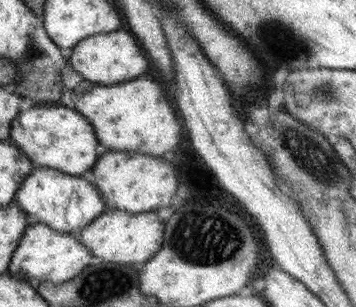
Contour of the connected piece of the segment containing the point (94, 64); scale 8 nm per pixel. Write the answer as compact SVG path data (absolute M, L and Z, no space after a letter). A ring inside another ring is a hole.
M114 31L106 35L92 35L74 46L74 53L70 55L72 69L77 71L84 80L96 83L98 85L114 85L132 81L138 77L144 76L150 67L148 52L141 47L133 32Z

